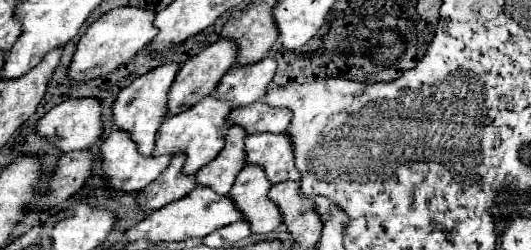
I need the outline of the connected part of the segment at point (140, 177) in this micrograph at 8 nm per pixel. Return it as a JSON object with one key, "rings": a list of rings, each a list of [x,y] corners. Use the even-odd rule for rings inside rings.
{"rings":[[[112,131],[100,149],[104,175],[110,179],[114,191],[142,191],[166,169],[172,157],[174,155],[138,155],[138,145],[122,131]]]}

